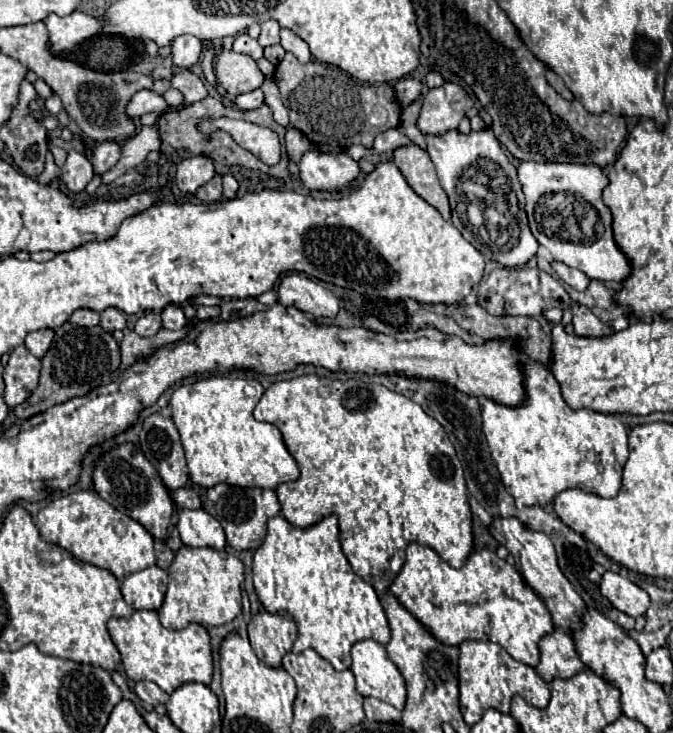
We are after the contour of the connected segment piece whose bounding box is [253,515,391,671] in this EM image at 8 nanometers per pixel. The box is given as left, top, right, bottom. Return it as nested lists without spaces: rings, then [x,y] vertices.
[[[283,515],[269,519],[269,531],[263,545],[253,555],[253,583],[259,601],[269,613],[289,613],[289,617],[297,623],[299,635],[293,643],[293,653],[303,653],[305,649],[315,649],[323,659],[327,659],[337,671],[345,671],[351,667],[351,647],[363,639],[375,639],[381,645],[387,645],[391,639],[389,623],[381,601],[375,589],[365,583],[359,575],[353,573],[347,557],[341,551],[339,541],[339,525],[337,517],[329,515],[323,521],[299,529],[291,525]]]

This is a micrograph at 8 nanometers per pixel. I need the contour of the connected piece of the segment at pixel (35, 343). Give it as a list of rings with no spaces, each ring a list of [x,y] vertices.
[[[39,329],[39,331],[33,331],[33,333],[27,335],[25,347],[27,347],[35,357],[41,359],[41,357],[47,353],[51,341],[53,341],[53,331],[51,331],[51,329]]]

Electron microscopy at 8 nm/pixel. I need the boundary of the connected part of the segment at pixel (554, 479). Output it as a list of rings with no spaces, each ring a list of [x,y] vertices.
[[[527,361],[523,365],[525,371],[525,403],[521,407],[505,407],[491,399],[485,399],[481,405],[483,413],[483,433],[487,437],[487,445],[491,457],[499,469],[499,475],[507,487],[507,491],[515,499],[515,507],[545,507],[553,503],[553,499],[567,489],[581,489],[595,493],[599,497],[611,499],[621,489],[621,471],[625,467],[629,449],[627,449],[627,429],[615,415],[603,415],[591,409],[573,411],[561,397],[559,383],[553,373],[545,369],[541,363]]]

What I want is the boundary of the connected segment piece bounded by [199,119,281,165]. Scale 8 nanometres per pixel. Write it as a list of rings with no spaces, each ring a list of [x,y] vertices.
[[[207,119],[199,125],[199,129],[203,133],[211,133],[215,129],[227,131],[235,139],[237,145],[251,151],[253,155],[257,155],[267,165],[277,165],[281,159],[279,137],[275,131],[271,131],[267,127],[259,127],[259,125],[237,121],[237,119],[233,123],[219,123],[219,121]]]

